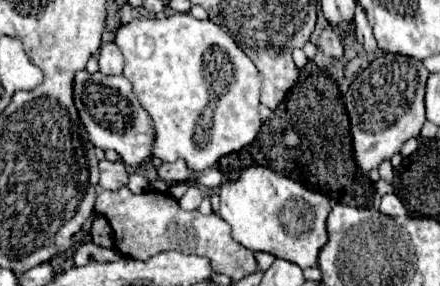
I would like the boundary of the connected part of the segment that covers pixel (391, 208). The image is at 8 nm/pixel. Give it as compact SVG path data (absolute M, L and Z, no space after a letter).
M385 194L381 198L381 208L379 208L383 214L389 214L389 216L405 216L407 210L403 206L403 202L395 196L395 194Z

